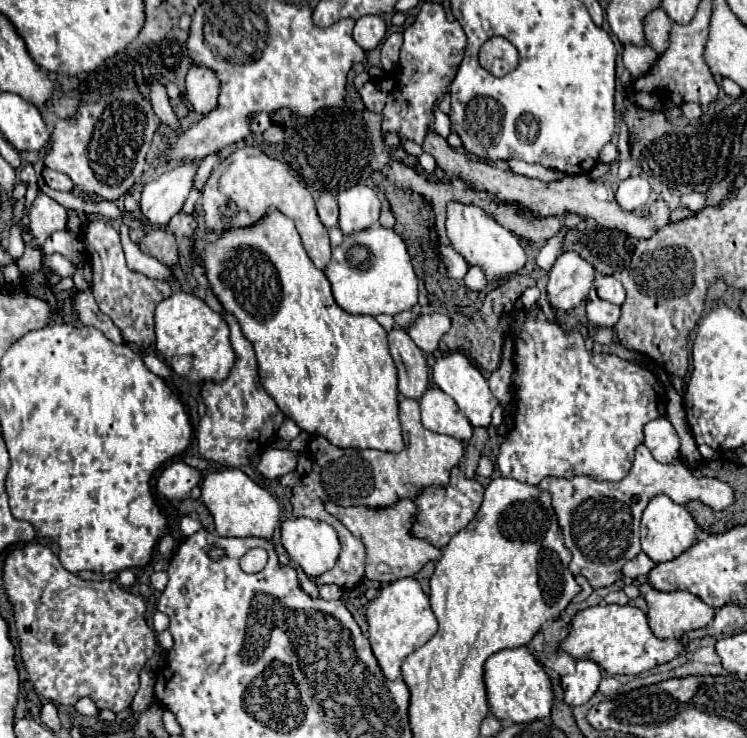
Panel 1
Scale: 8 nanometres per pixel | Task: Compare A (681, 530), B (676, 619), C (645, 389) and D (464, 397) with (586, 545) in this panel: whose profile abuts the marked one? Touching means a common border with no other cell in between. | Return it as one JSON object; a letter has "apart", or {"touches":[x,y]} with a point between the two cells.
{"A":{"touches":[646,506]},"B":"apart","C":{"touches":[593,475]},"D":"apart"}

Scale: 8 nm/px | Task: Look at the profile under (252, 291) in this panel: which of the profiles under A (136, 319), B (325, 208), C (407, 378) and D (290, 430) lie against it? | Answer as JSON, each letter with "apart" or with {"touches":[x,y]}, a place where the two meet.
{"A":"apart","B":"apart","C":{"touches":[394,363]},"D":{"touches":[295,422]}}

